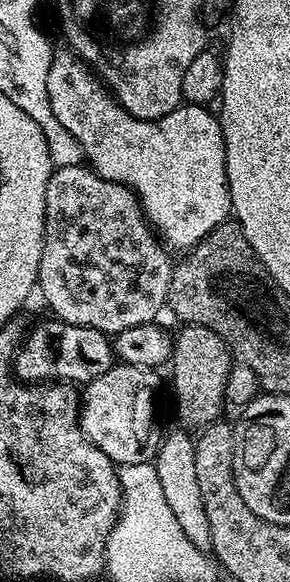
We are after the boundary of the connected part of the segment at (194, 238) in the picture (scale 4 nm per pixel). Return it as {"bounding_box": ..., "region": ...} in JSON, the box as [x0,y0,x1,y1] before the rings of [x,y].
{"bounding_box":[46,51,232,251],"region":[[[71,51],[53,52],[52,62],[50,63],[50,75],[46,75],[46,95],[50,95],[50,107],[54,110],[54,115],[58,118],[58,123],[62,123],[62,127],[66,127],[66,131],[70,131],[70,135],[74,135],[74,139],[78,139],[78,143],[84,152],[84,161],[95,171],[102,179],[110,179],[114,183],[122,183],[126,188],[135,193],[136,198],[140,200],[140,205],[144,208],[144,216],[147,217],[149,225],[158,234],[161,242],[169,250],[184,249],[183,251],[191,251],[196,248],[196,244],[206,235],[210,235],[210,231],[214,231],[214,227],[225,224],[229,220],[232,213],[232,200],[228,194],[228,176],[226,175],[226,143],[222,135],[222,127],[220,126],[219,116],[215,112],[212,113],[200,103],[182,103],[174,111],[170,111],[170,115],[166,115],[157,121],[140,121],[134,115],[130,115],[130,111],[126,111],[120,106],[119,101],[106,88],[99,76],[94,75],[93,70],[89,68],[85,62],[81,61],[75,53]]]}

